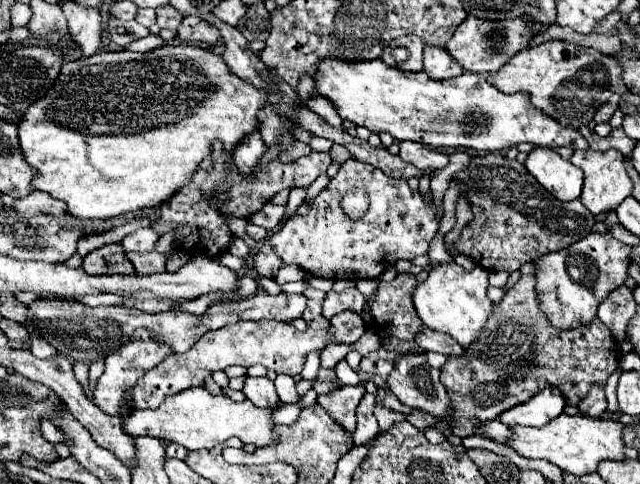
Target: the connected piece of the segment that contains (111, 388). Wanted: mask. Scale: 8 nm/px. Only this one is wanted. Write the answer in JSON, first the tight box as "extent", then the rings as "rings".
{"extent":[94,330,174,416],"rings":[[[136,330],[132,334],[132,340],[128,340],[128,344],[122,344],[112,356],[106,358],[106,370],[98,378],[98,386],[94,390],[94,394],[96,394],[94,404],[100,406],[106,414],[118,416],[124,392],[128,388],[132,388],[146,370],[152,370],[156,364],[160,364],[170,354],[174,354],[174,352],[172,352],[172,348],[168,348],[168,344],[160,344],[160,340],[152,340],[152,336],[148,336],[148,332]]]}

